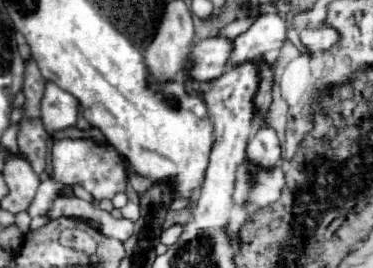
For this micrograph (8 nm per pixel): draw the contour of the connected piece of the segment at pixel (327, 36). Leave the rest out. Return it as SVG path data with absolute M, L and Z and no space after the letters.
M329 27L303 29L303 31L299 31L299 37L301 37L301 43L307 47L309 55L315 55L315 53L321 53L321 51L329 49L339 39L339 35Z

